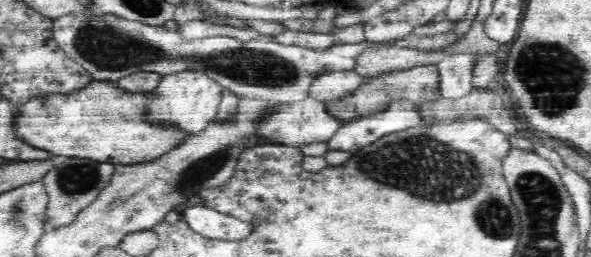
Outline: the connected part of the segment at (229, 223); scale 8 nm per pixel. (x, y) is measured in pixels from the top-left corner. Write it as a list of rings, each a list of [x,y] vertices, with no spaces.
[[[198,205],[186,208],[183,213],[190,228],[208,239],[238,241],[252,235],[254,225],[232,214],[218,211],[210,206]]]

